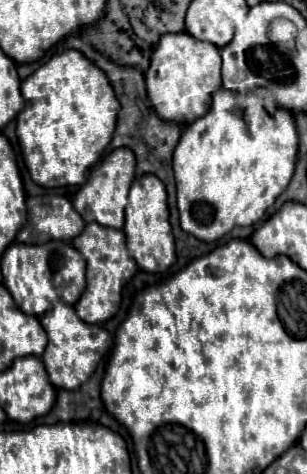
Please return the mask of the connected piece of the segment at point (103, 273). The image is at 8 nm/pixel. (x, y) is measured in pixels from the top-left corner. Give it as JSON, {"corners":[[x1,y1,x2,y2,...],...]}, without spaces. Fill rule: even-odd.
{"corners":[[88,223,86,229,72,241,72,245,76,251,82,253,86,261,86,281,88,281,84,295,74,305,76,315,84,323,104,323,116,315,122,301,122,289,138,271,136,263,126,253,126,241,122,231,110,231,100,227,98,223]]}

